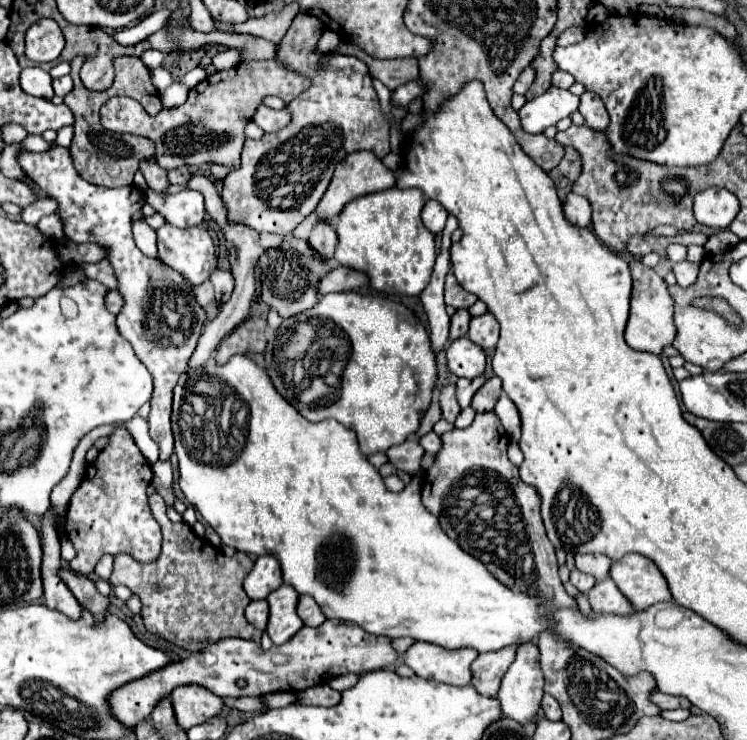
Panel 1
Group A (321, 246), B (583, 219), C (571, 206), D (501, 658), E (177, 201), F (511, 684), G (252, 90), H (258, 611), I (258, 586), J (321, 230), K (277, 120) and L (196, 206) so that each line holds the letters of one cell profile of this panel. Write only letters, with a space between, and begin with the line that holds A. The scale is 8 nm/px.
A J
B C
D
E L
F
G
H
I
K

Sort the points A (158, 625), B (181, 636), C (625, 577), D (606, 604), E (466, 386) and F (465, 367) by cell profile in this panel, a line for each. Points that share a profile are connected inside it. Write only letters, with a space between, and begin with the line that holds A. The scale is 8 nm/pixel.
A B
C
D
E
F

